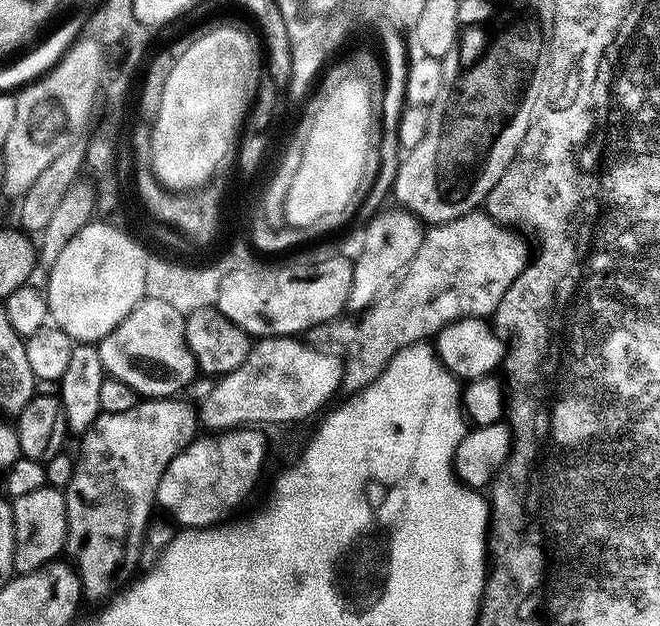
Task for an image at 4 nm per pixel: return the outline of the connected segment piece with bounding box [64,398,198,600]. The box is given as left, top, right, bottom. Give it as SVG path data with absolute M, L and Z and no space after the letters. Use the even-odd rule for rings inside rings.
M144 398L130 410L122 410L122 414L101 412L88 431L83 433L80 457L75 457L68 483L70 490L64 492L64 501L68 515L66 548L69 553L72 551L71 559L80 573L80 587L87 599L88 596L92 600L102 596L111 597L125 583L124 576L133 575L131 572L140 560L150 517L153 515L152 508L156 504L158 482L162 482L162 474L174 457L197 435L197 409L184 398Z

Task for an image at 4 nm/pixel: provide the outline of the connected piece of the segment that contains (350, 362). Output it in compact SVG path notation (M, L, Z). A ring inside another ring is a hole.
M484 210L467 212L465 216L460 216L446 224L431 225L425 231L422 246L418 246L418 254L414 254L402 279L391 290L385 291L376 303L363 309L361 316L364 317L357 324L352 320L340 318L332 323L325 322L318 325L314 329L315 335L328 340L340 332L345 346L348 347L348 353L343 353L342 356L343 387L352 388L348 390L365 388L398 349L404 348L407 344L416 344L435 337L438 331L450 322L461 320L463 316L491 317L502 302L506 290L510 290L510 286L524 273L524 269L530 263L527 242L508 228L511 227L501 226Z

